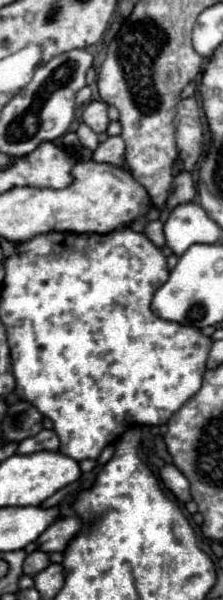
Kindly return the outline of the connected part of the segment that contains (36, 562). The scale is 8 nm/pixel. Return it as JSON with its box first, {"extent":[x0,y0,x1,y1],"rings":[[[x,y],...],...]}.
{"extent":[24,550,50,576],"rings":[[[36,550],[36,552],[32,552],[32,554],[26,556],[26,560],[24,560],[24,574],[28,574],[28,576],[36,576],[36,574],[42,572],[48,564],[50,564],[48,554]]]}

